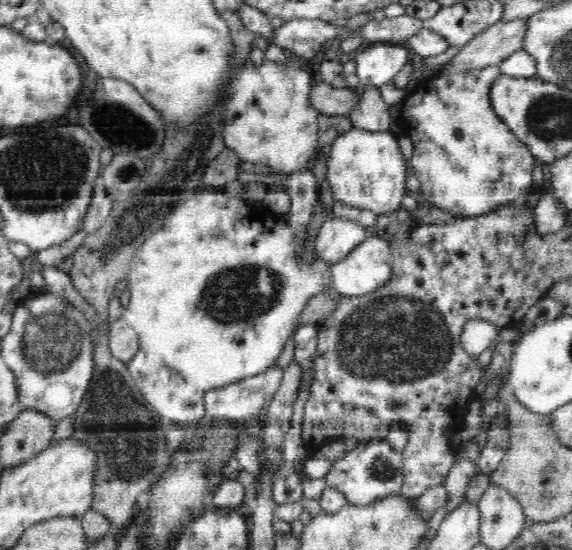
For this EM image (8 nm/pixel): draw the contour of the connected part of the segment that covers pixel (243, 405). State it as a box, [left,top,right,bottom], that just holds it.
[203,364,283,424]

